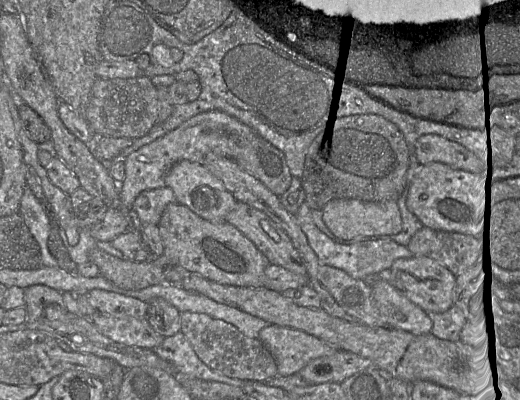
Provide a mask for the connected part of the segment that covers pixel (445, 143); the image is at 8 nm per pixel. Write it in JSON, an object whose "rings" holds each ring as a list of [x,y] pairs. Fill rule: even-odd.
{"rings":[[[436,134],[422,135],[415,144],[418,163],[442,162],[462,169],[464,159],[469,156],[467,148]]]}

